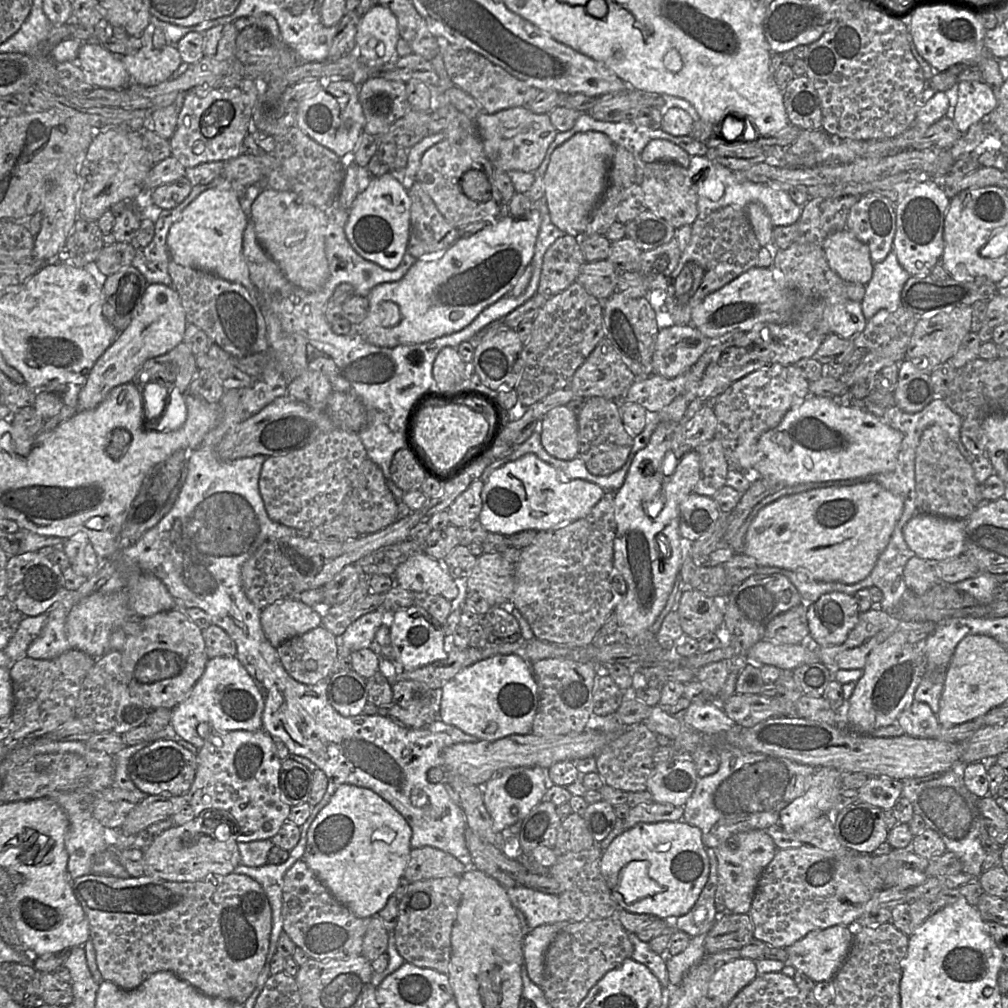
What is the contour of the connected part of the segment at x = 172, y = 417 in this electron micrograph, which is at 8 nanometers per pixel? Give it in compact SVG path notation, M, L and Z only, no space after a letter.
M172 389L166 393L166 405L157 409L155 415L148 419L148 426L158 432L171 431L180 427L186 419L186 404L184 394L178 389Z

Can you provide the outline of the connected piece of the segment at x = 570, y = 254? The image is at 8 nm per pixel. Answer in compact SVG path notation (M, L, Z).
M565 234L547 249L536 293L550 299L576 281L586 262L579 238Z

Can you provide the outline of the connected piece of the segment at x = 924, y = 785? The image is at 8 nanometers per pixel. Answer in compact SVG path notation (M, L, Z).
M959 763L941 774L905 778L902 784L902 796L910 801L915 814L925 820L927 828L939 834L947 850L954 852L960 858L963 864L962 872L979 878L987 855L981 845L980 835L987 827L979 809L980 798L970 792L964 783L964 764Z

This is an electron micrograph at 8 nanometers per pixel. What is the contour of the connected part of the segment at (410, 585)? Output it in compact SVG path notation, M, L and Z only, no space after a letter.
M424 552L411 555L393 573L395 585L412 592L441 595L453 601L458 587L448 573L443 560L436 560Z

